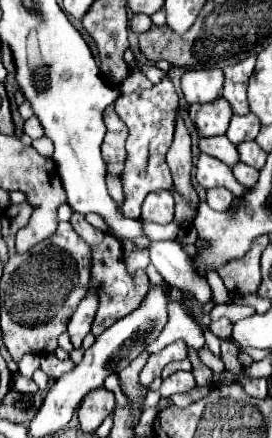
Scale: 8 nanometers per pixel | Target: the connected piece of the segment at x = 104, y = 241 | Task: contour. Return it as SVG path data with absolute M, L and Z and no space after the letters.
M73 213L71 221L73 221L77 235L81 239L85 239L87 245L91 247L91 259L93 259L91 281L103 281L103 301L99 301L99 313L95 315L93 329L91 329L93 335L101 335L103 329L107 329L109 325L115 323L115 319L121 319L125 313L131 313L133 309L137 309L137 305L141 303L141 297L149 291L149 279L147 279L145 271L139 273L139 277L135 277L135 279L127 277L127 269L123 263L123 247L113 235L95 229L79 213Z

